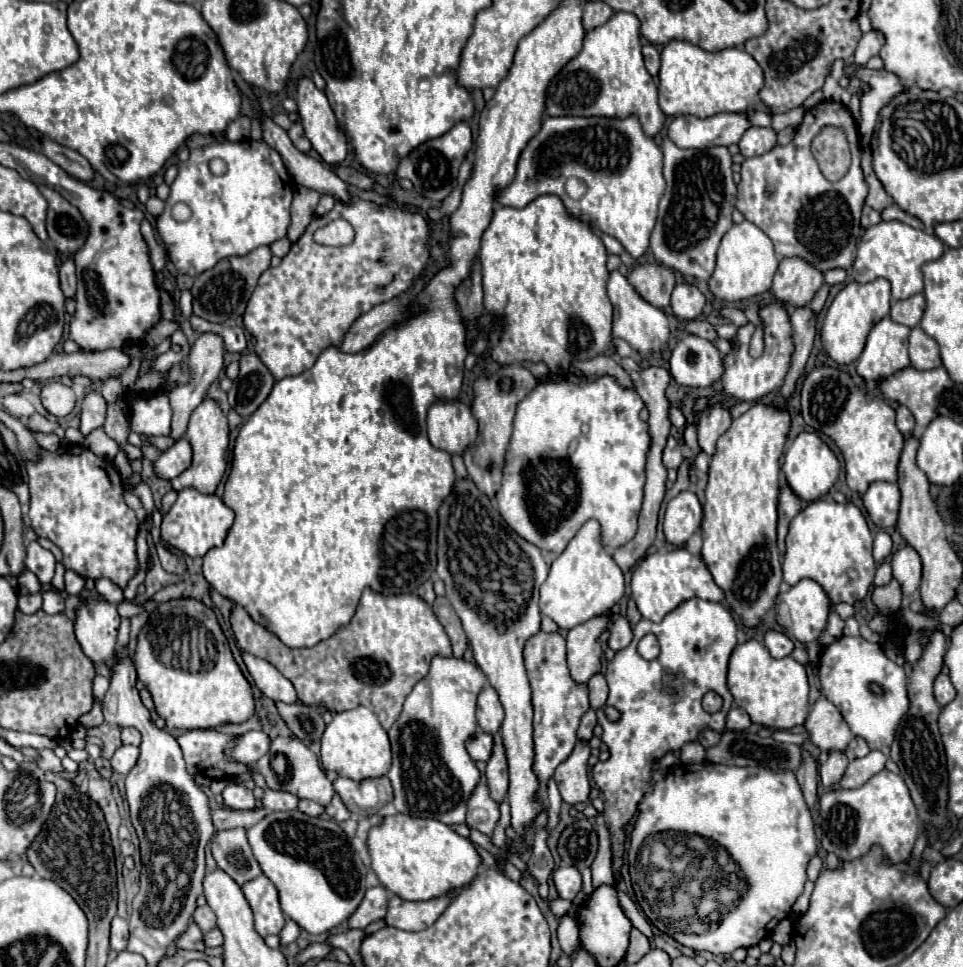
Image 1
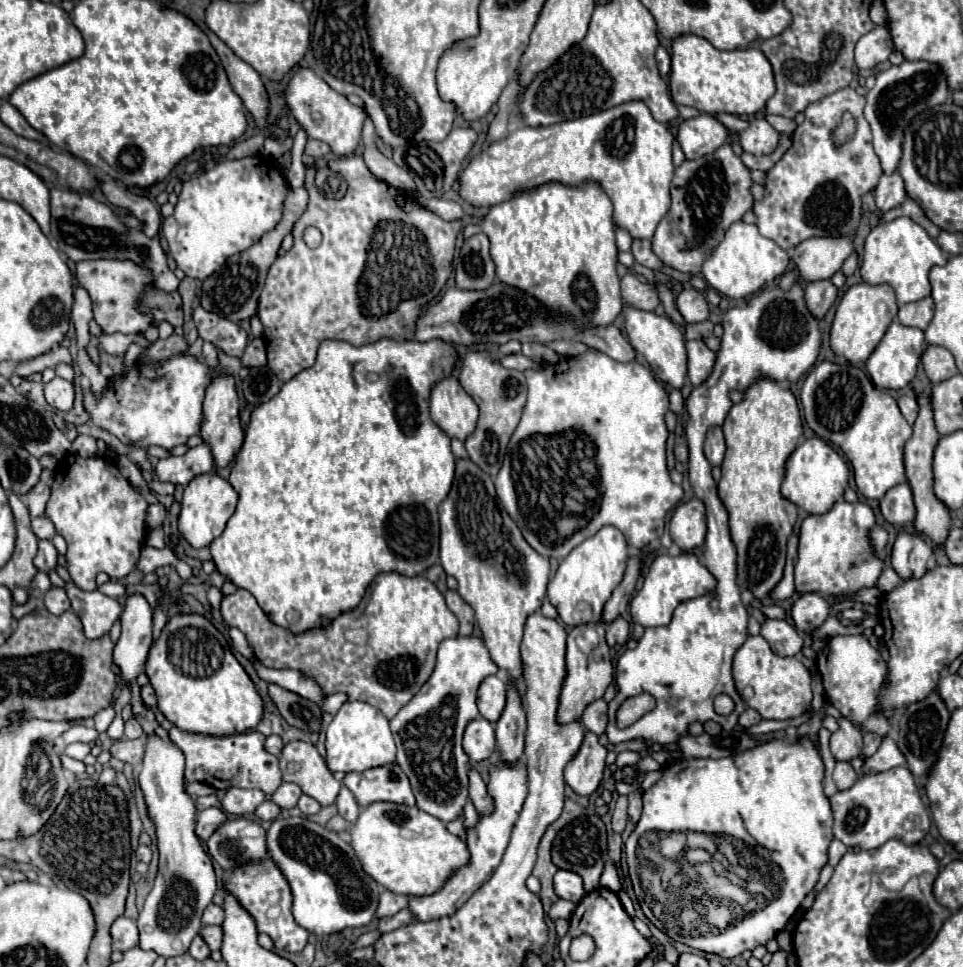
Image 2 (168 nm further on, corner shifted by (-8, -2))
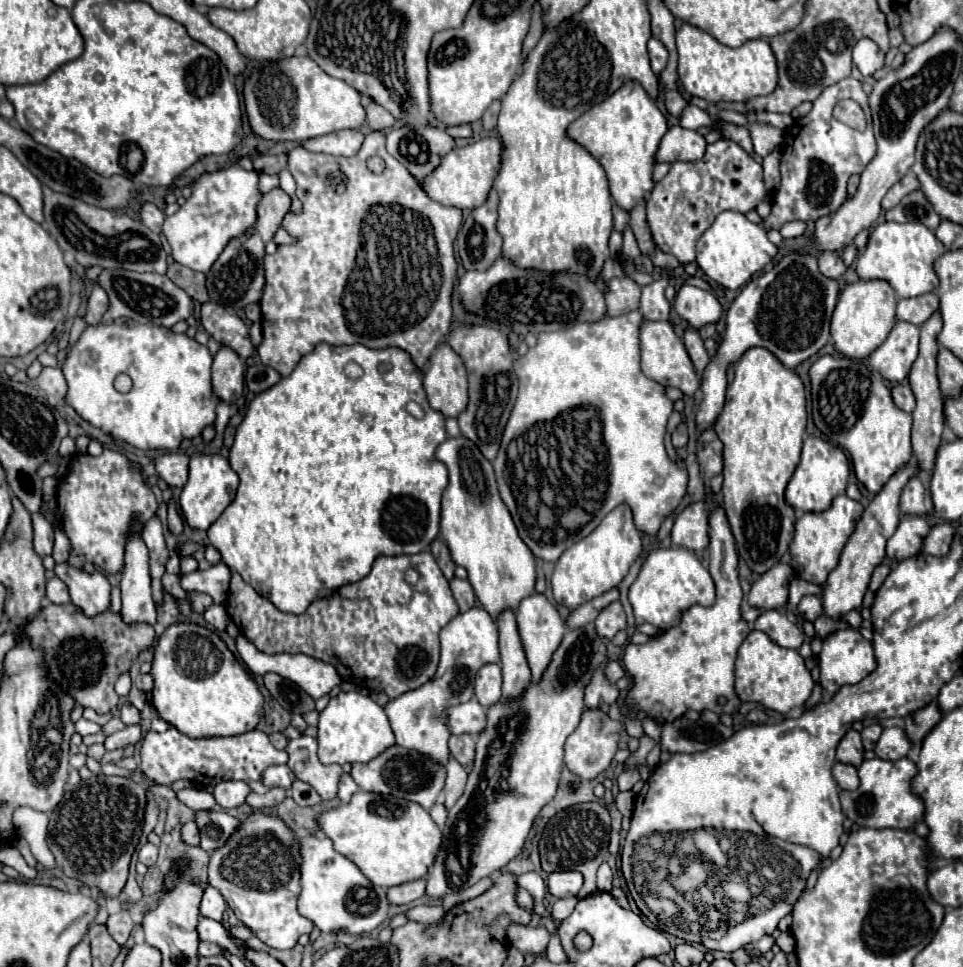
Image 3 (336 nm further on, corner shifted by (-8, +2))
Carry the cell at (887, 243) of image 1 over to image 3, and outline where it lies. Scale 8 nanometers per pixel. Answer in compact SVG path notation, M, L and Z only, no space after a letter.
M883 222L877 224L869 236L865 252L857 260L857 274L861 280L887 280L899 298L913 298L933 292L939 280L933 272L933 262L945 252L945 246L935 238L923 224L899 224Z

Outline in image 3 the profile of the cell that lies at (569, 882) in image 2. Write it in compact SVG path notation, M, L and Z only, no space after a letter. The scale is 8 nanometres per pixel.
M575 870L567 872L551 872L547 880L547 888L555 898L567 898L567 896L577 896L577 892L583 886L583 876Z

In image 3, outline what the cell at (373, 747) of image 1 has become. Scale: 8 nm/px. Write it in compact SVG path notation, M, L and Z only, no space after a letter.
M339 692L327 704L327 708L319 714L317 726L317 742L319 742L319 760L323 764L357 764L369 762L379 756L383 750L395 744L393 730L389 726L389 718L377 702L359 692Z

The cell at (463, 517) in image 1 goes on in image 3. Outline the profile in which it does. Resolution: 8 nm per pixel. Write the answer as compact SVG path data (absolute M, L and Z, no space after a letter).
M463 436L447 438L435 456L449 468L449 486L441 500L441 540L449 548L451 560L467 570L467 580L477 600L493 620L499 618L503 610L517 612L519 602L535 592L537 558L519 538L513 518L499 498L491 462Z

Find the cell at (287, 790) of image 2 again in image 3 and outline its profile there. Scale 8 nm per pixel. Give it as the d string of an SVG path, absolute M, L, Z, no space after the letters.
M269 766L263 774L263 784L275 786L275 788L285 788L289 790L295 782L295 774L289 770L289 766Z

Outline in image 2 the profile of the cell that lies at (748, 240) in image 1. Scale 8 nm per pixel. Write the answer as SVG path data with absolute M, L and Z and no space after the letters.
M739 220L729 226L725 238L703 262L701 272L707 284L715 288L719 294L725 294L733 300L743 300L753 296L767 284L773 284L775 278L779 278L787 268L789 268L789 254L783 248L779 248L773 240L761 236L755 224L745 224Z

